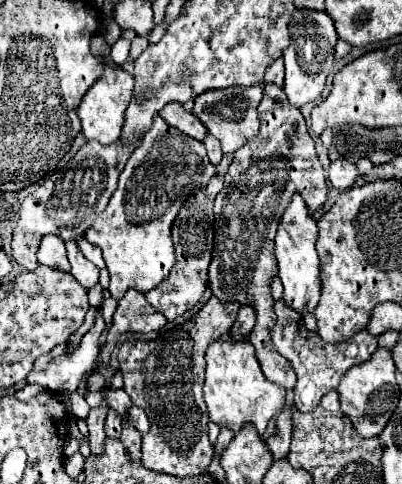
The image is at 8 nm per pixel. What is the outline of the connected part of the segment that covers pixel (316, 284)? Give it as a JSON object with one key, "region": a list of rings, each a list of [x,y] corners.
{"region":[[[297,193],[287,207],[285,215],[279,221],[279,231],[275,237],[275,257],[277,257],[277,269],[279,279],[283,283],[283,301],[297,313],[313,313],[315,305],[319,301],[321,293],[321,281],[319,281],[319,257],[315,251],[317,241],[317,221],[313,215],[307,213],[307,207]]]}

